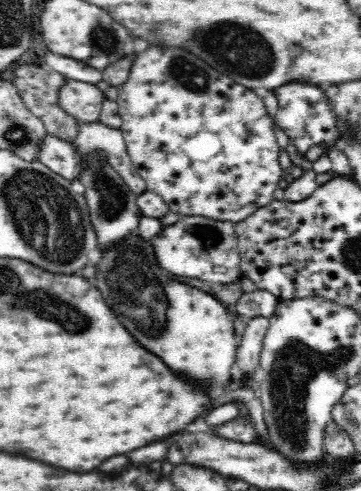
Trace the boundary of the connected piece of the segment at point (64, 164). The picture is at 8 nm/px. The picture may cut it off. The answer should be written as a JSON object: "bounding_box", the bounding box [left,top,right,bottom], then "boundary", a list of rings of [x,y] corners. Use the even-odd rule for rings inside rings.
{"bounding_box":[38,135,80,183],"boundary":[[[46,135],[46,139],[40,143],[38,159],[48,169],[62,175],[62,179],[66,179],[68,183],[78,181],[80,157],[78,157],[78,151],[76,151],[74,143],[62,141],[54,135]]]}

